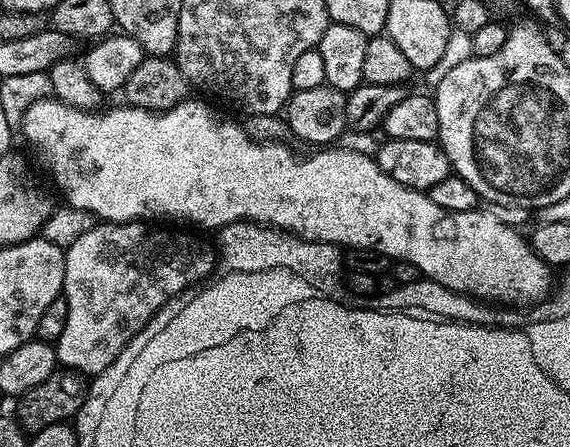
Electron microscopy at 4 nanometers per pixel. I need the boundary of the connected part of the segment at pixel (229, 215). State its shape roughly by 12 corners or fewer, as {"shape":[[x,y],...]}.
{"shape":[[196,98],[32,101],[26,138],[98,221],[256,222],[537,304],[507,221],[329,146],[300,160]]}

